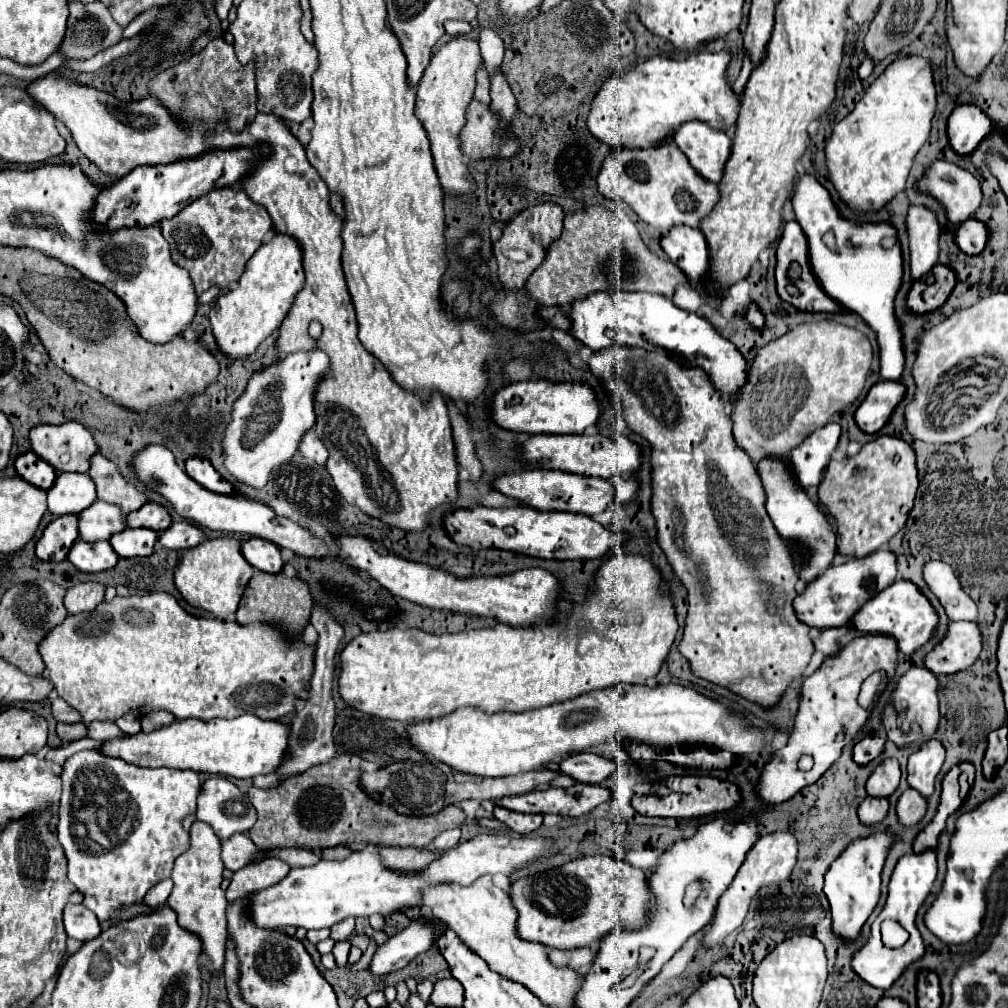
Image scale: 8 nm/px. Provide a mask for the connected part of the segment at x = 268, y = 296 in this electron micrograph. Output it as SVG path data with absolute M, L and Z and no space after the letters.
M276 234L262 244L248 260L236 288L222 294L208 314L218 350L228 358L244 360L250 356L262 340L278 330L286 310L290 310L290 302L294 302L294 294L302 290L302 278L302 256L298 254L298 244L294 238Z

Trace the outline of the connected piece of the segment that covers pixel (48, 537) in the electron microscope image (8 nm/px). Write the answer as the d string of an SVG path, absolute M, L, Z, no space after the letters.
M58 516L54 518L42 538L36 544L36 556L48 562L62 562L68 556L68 550L78 540L78 516Z

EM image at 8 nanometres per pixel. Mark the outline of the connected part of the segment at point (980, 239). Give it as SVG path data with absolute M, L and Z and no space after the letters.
M974 218L962 222L954 232L954 244L970 256L980 254L982 246L986 246L986 226L982 226L982 222Z

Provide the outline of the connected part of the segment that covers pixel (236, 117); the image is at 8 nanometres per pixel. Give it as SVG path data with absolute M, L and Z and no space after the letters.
M214 38L200 54L190 56L188 60L176 64L154 76L150 80L150 92L158 96L174 116L184 122L192 122L202 118L210 128L224 120L230 130L242 130L256 114L256 80L254 80L254 64L242 66L236 60L232 44L224 42L224 38Z

